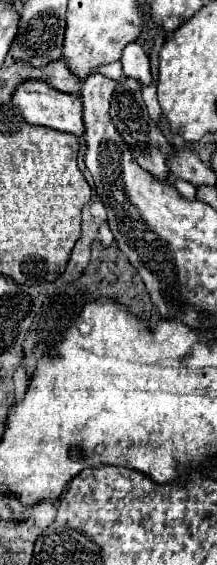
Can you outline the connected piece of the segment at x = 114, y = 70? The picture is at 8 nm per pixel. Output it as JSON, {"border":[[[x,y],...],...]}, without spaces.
{"border":[[[111,62],[111,64],[107,64],[107,66],[103,66],[103,68],[97,68],[95,72],[101,72],[103,76],[107,76],[107,78],[111,78],[111,80],[117,80],[117,82],[121,82],[123,80],[123,68],[121,68],[121,62]]]}

